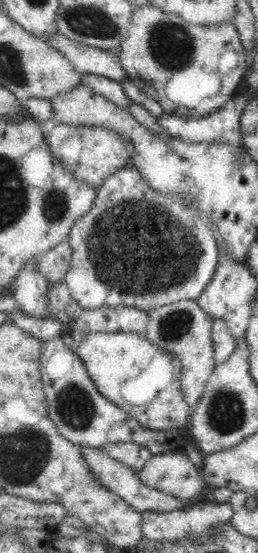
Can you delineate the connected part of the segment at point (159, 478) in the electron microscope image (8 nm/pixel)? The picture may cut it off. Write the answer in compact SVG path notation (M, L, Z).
M183 450L172 451L161 455L153 455L138 472L140 479L149 487L171 494L177 498L195 498L205 482L201 469L195 466Z

